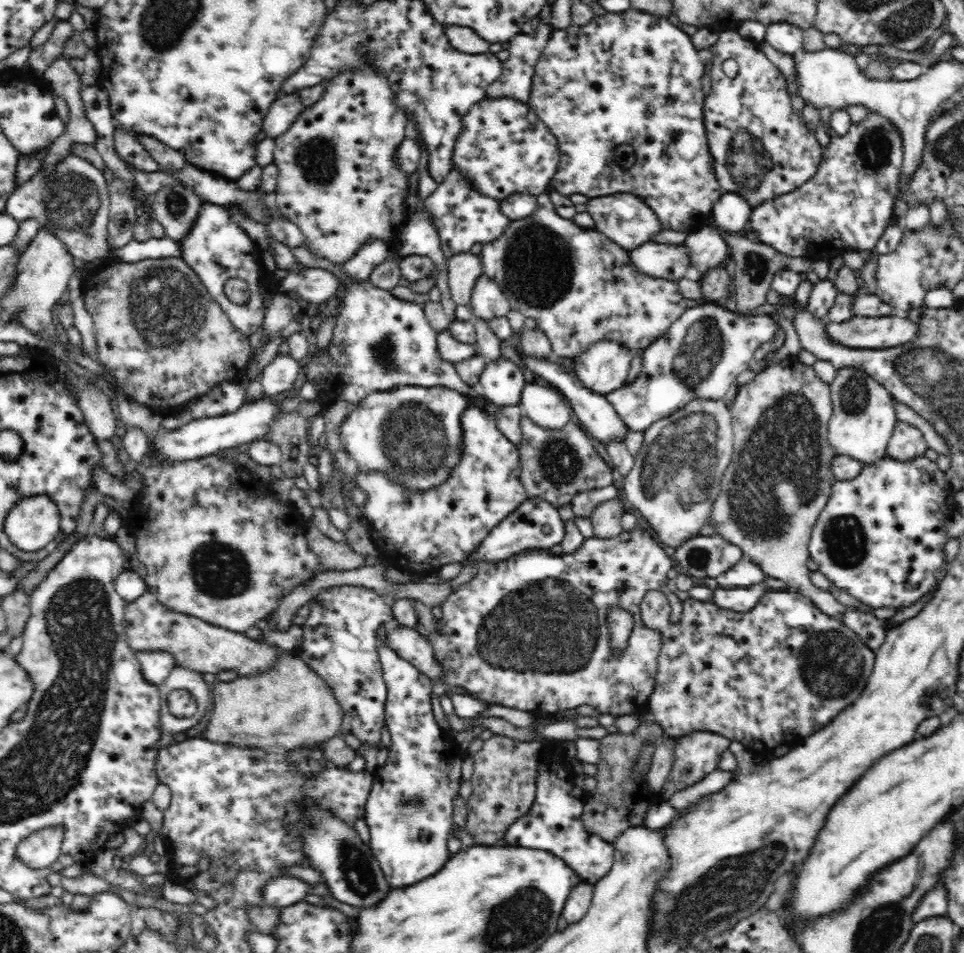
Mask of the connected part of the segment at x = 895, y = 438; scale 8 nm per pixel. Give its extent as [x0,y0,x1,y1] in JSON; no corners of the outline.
[885,421,927,460]

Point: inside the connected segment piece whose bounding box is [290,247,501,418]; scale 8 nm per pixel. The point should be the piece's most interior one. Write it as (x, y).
(380, 341)

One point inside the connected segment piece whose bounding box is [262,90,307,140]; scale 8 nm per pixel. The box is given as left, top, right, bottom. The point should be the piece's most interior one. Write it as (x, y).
(284, 110)

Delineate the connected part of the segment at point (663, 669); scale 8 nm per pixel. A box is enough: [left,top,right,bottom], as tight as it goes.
[641,590,875,754]

